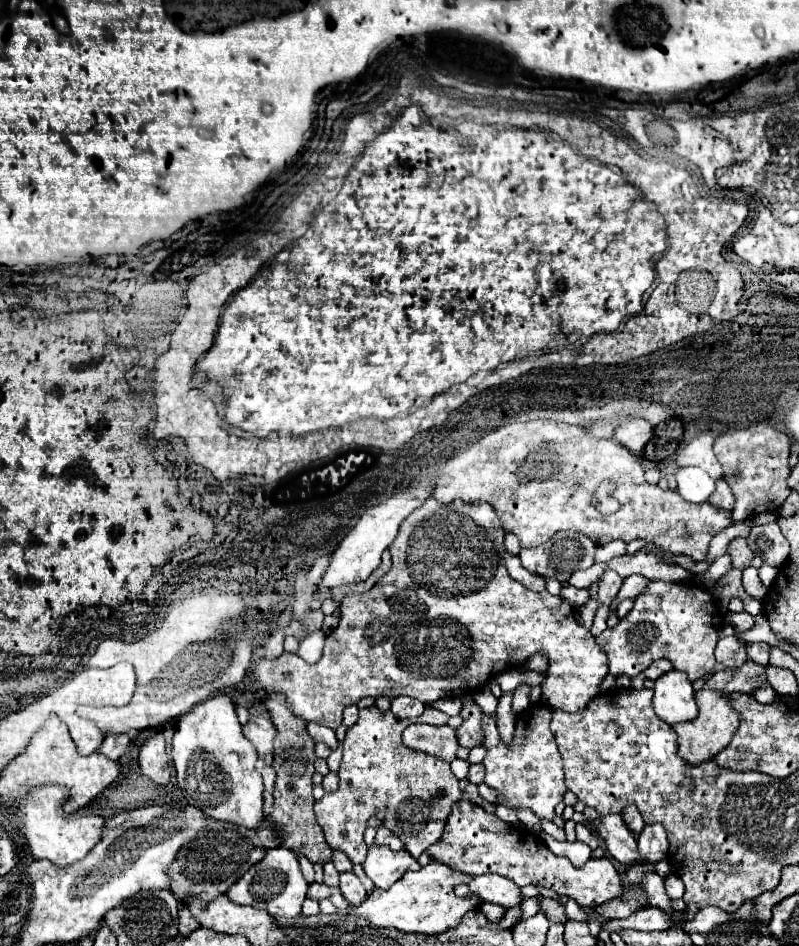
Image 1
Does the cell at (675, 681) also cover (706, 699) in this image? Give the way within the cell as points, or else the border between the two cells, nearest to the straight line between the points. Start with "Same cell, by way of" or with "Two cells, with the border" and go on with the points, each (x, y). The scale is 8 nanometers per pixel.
Two cells, with the border (673, 727), (675, 724), (678, 723), (693, 721), (697, 717), (698, 708), (695, 700), (695, 692)

